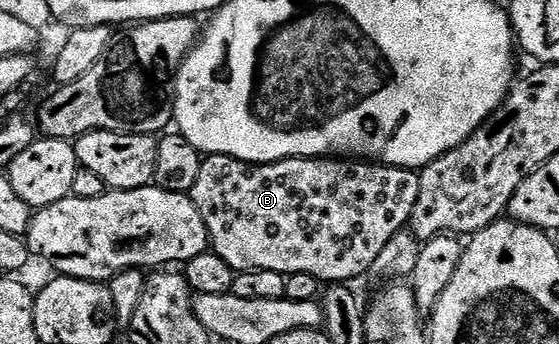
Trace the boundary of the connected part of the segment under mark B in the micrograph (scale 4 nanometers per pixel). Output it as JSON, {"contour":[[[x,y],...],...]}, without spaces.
{"contour":[[[210,155],[202,158],[199,178],[195,180],[191,198],[195,209],[199,209],[199,217],[203,217],[203,225],[209,234],[209,246],[213,254],[223,257],[227,265],[231,265],[234,273],[243,271],[274,271],[283,276],[293,274],[310,274],[325,285],[345,285],[348,279],[357,279],[361,274],[372,272],[375,257],[383,253],[387,241],[395,237],[395,233],[406,230],[409,218],[413,216],[415,201],[419,201],[420,174],[408,167],[386,167],[376,161],[346,161],[341,157],[318,157],[316,159],[281,159],[278,163],[262,163],[250,165],[242,159],[230,155]]]}

